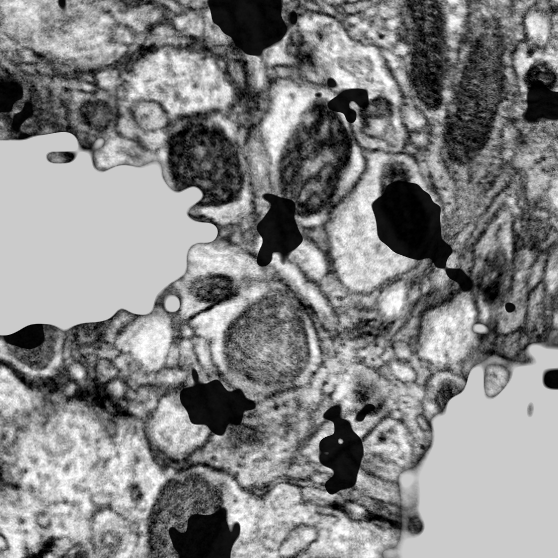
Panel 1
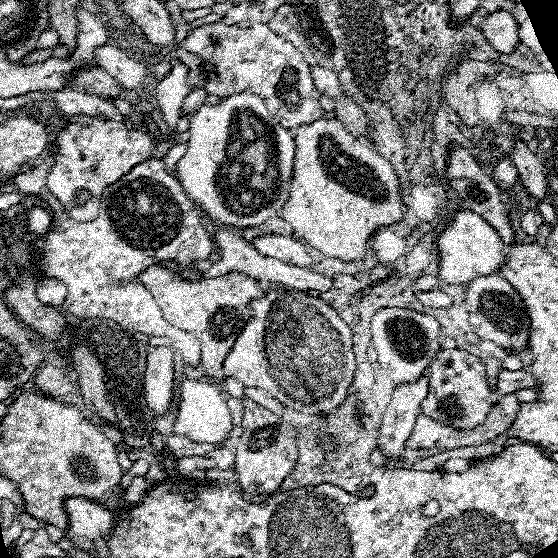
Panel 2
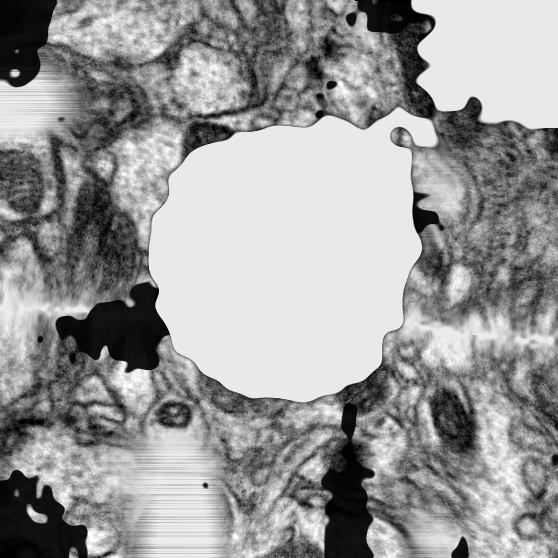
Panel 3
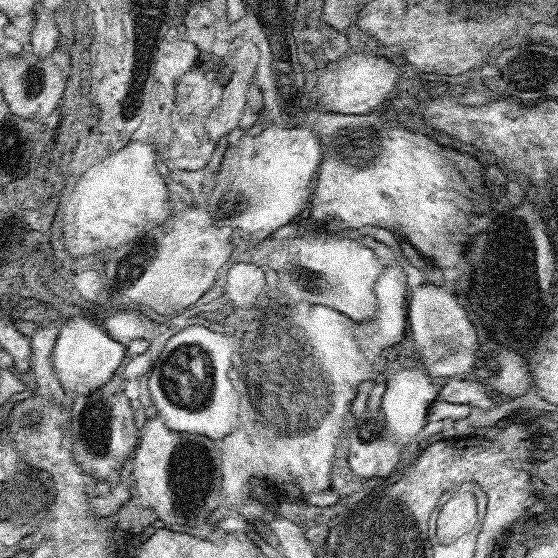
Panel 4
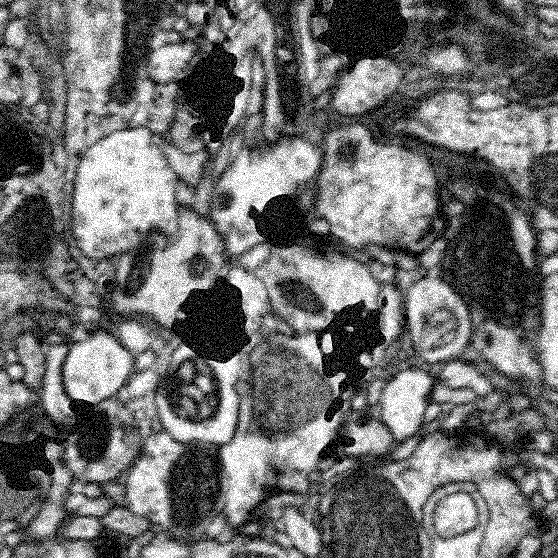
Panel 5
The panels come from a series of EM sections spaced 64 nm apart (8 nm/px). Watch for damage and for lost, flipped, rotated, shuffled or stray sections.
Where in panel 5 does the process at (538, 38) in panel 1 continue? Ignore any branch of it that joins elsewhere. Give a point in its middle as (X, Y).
(17, 33)

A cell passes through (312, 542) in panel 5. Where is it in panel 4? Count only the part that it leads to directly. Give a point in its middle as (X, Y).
(297, 549)

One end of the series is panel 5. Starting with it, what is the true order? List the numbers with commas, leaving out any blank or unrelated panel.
5, 4, 3, 2, 1

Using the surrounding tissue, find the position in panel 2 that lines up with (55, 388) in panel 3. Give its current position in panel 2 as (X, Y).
(138, 464)

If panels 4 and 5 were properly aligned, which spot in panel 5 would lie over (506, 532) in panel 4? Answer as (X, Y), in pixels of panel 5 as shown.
(510, 553)

